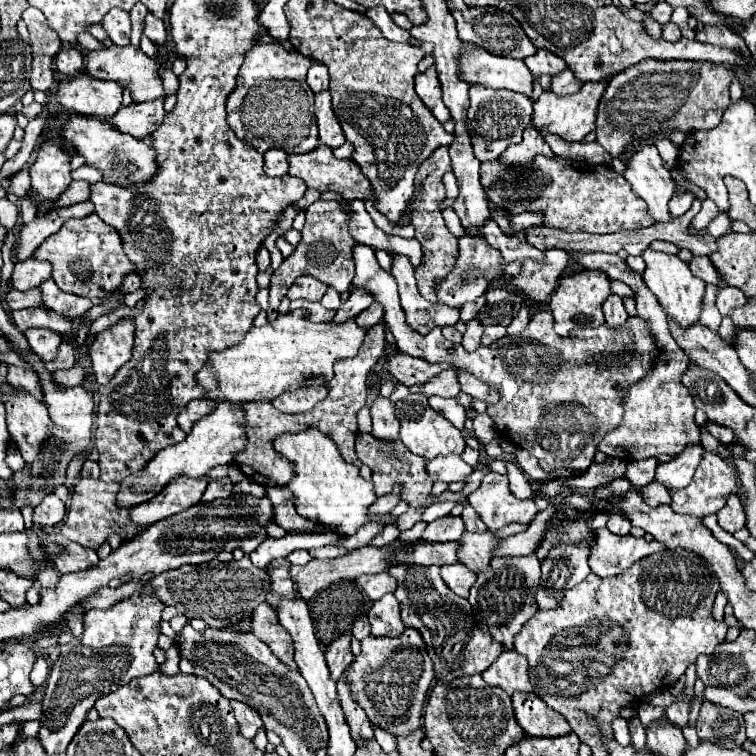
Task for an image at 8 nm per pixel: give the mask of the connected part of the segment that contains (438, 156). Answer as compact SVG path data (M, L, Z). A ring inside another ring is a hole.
M438 147L418 169L416 175L416 187L420 189L416 201L414 201L414 213L412 213L412 225L416 227L416 239L422 243L422 251L424 251L424 261L422 265L416 269L416 281L418 281L418 291L422 293L424 299L428 299L430 303L436 303L436 291L434 291L434 283L438 279L444 279L456 261L456 253L458 253L458 239L448 231L448 227L444 225L442 213L440 213L440 203L446 199L446 189L442 183L442 175L450 171L450 155L448 155L448 147Z

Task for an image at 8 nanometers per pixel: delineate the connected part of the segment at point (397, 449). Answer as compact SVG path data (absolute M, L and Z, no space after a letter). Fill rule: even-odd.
M360 433L356 439L356 455L358 459L368 465L372 469L372 483L374 483L374 491L376 495L386 495L392 491L394 483L404 485L402 487L402 499L408 501L412 507L420 507L430 501L430 489L432 489L432 481L426 475L426 459L410 453L400 439L396 439L394 443L386 443L380 439L374 439L368 433ZM390 485L390 487L384 487Z

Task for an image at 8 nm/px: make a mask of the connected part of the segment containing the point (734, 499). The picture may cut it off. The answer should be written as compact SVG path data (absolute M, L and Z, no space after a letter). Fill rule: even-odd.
M728 495L726 505L722 507L722 511L718 511L718 523L722 529L726 529L728 533L736 533L738 529L744 527L746 523L746 515L744 515L744 507L738 499L738 495Z

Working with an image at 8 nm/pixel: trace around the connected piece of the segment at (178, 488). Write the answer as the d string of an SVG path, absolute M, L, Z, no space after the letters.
M180 475L178 479L172 479L170 485L166 485L154 499L150 499L150 503L140 503L138 507L134 507L130 517L144 529L164 517L180 513L198 503L204 495L206 485L208 485L206 475L202 477Z

